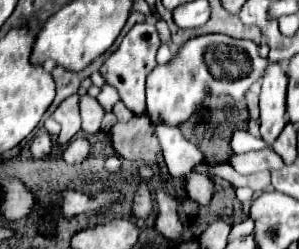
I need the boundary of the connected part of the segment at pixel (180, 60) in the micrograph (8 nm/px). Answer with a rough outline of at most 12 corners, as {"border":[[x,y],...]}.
{"border":[[191,38],[147,78],[153,124],[179,128],[195,104],[241,100],[269,60],[251,40]]}

